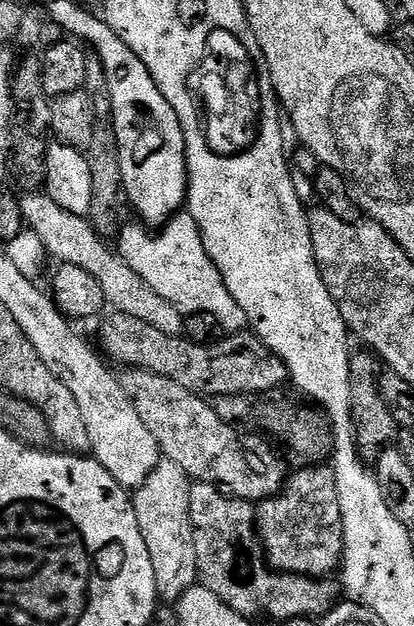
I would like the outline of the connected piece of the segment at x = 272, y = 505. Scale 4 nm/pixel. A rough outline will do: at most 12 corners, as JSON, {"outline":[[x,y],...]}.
{"outline":[[331,466],[256,507],[266,562],[323,579],[344,557]]}

